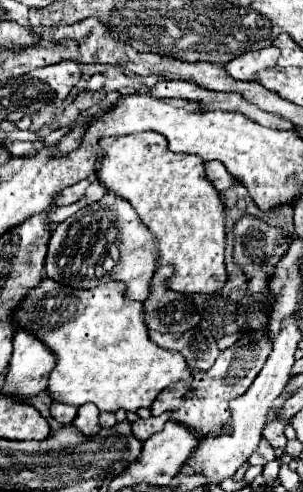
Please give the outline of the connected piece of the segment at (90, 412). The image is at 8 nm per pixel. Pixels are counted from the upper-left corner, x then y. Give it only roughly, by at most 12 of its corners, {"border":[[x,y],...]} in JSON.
{"border":[[92,403],[78,409],[76,429],[86,437],[100,431],[100,411]]}

